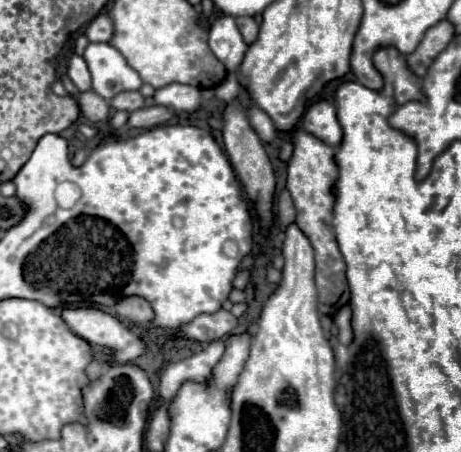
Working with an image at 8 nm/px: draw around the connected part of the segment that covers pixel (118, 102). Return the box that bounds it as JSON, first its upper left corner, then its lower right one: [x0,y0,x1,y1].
[112,92,144,112]

